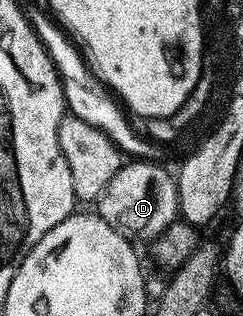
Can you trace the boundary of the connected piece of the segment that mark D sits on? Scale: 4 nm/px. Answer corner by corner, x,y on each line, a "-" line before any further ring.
125,161
119,173
107,181
107,189
95,200
96,214
100,215
115,233
130,241
145,238
152,241
170,225
178,222
177,180
160,162

